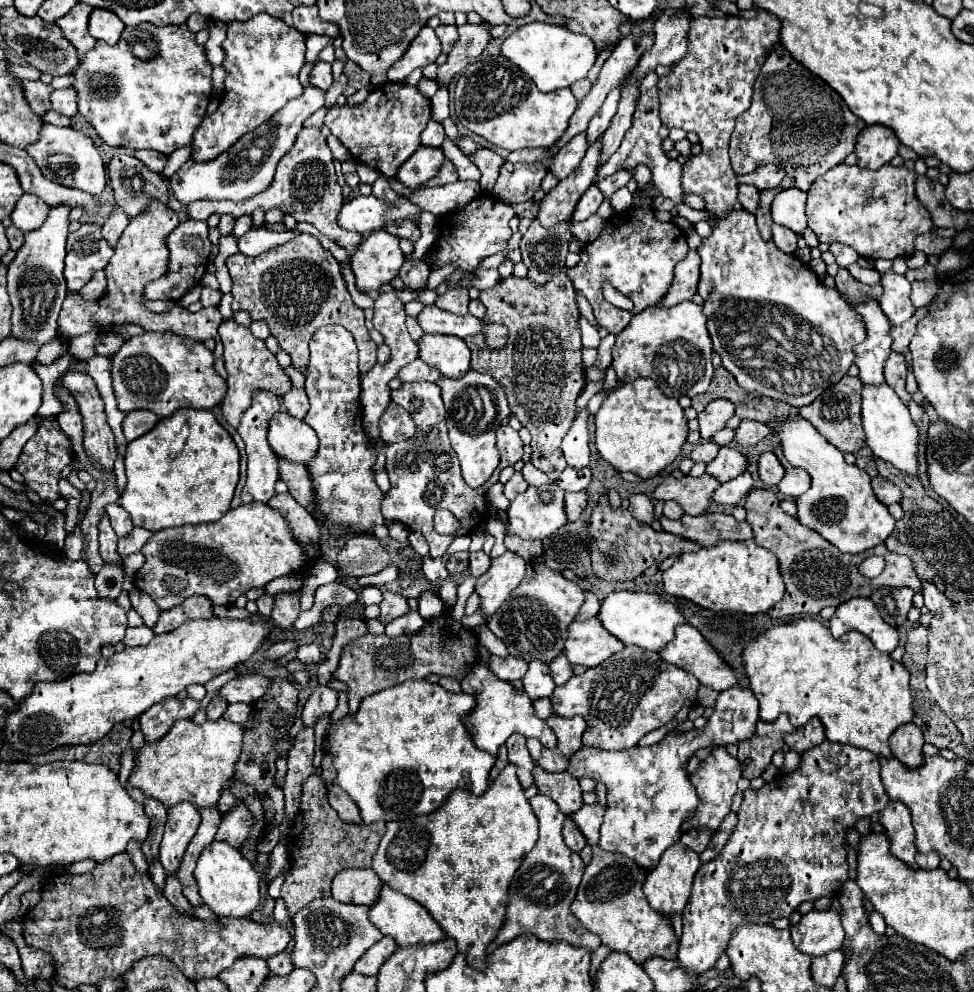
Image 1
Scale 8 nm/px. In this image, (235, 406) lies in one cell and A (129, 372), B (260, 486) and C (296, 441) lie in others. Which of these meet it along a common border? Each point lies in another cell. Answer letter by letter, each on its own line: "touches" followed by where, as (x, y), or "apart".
A: touches (225, 392)
B: touches (252, 399)
C: apart

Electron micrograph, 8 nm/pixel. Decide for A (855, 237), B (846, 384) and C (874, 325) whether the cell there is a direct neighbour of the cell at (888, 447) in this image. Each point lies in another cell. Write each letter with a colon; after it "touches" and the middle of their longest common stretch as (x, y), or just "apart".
A: apart
B: touches (860, 417)
C: touches (873, 384)

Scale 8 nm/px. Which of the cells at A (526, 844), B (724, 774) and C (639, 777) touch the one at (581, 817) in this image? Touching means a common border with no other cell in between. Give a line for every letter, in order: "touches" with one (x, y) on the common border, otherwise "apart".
A: apart
B: apart
C: touches (600, 826)

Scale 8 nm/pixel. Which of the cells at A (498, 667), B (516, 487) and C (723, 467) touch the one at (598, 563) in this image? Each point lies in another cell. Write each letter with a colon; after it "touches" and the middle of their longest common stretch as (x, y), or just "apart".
A: apart
B: apart
C: apart

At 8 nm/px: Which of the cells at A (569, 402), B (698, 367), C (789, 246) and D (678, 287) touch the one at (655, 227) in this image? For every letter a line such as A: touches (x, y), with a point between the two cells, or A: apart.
A: touches (570, 280)
B: touches (637, 314)
C: apart
D: touches (673, 277)

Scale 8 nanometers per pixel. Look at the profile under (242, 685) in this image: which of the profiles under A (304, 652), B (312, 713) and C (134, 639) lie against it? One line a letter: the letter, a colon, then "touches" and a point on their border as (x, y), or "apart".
A: apart
B: apart
C: apart

